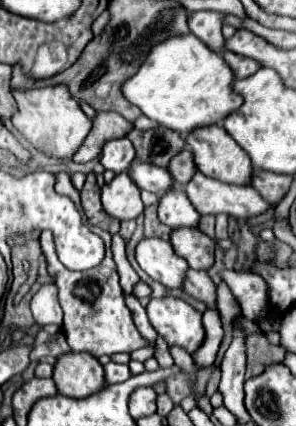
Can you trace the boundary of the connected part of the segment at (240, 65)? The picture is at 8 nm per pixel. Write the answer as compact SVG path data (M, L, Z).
M224 52L222 56L224 56L226 62L230 64L232 72L236 74L236 78L246 78L246 76L250 76L250 74L254 74L256 70L262 68L262 64L258 64L256 60L246 58L246 56L240 56L240 54L234 54L234 52Z

